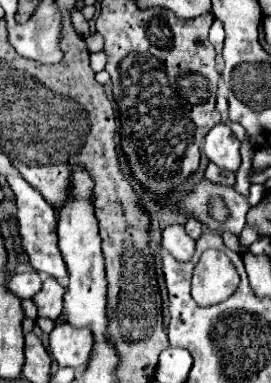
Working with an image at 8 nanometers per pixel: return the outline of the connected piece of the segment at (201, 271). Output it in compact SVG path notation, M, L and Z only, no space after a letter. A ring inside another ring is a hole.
M208 250L200 256L192 276L192 298L200 306L212 306L236 292L240 276L222 250Z

